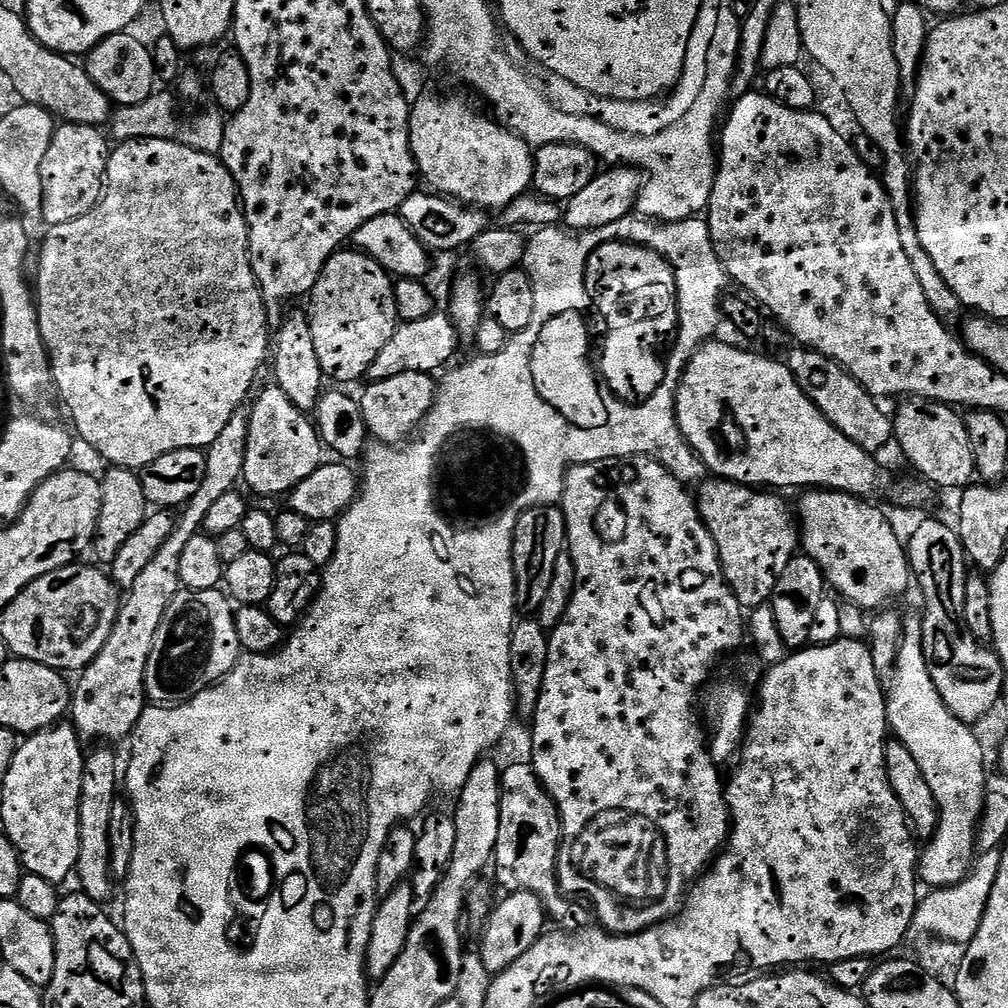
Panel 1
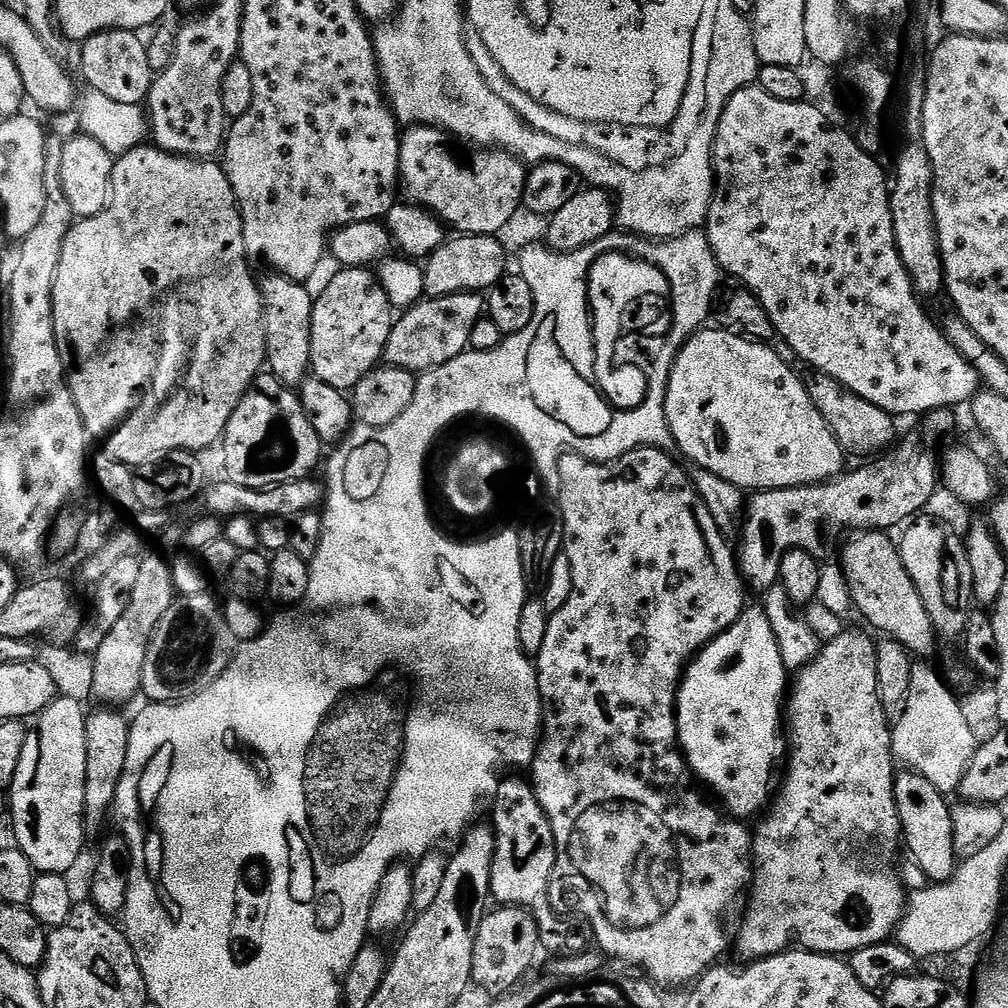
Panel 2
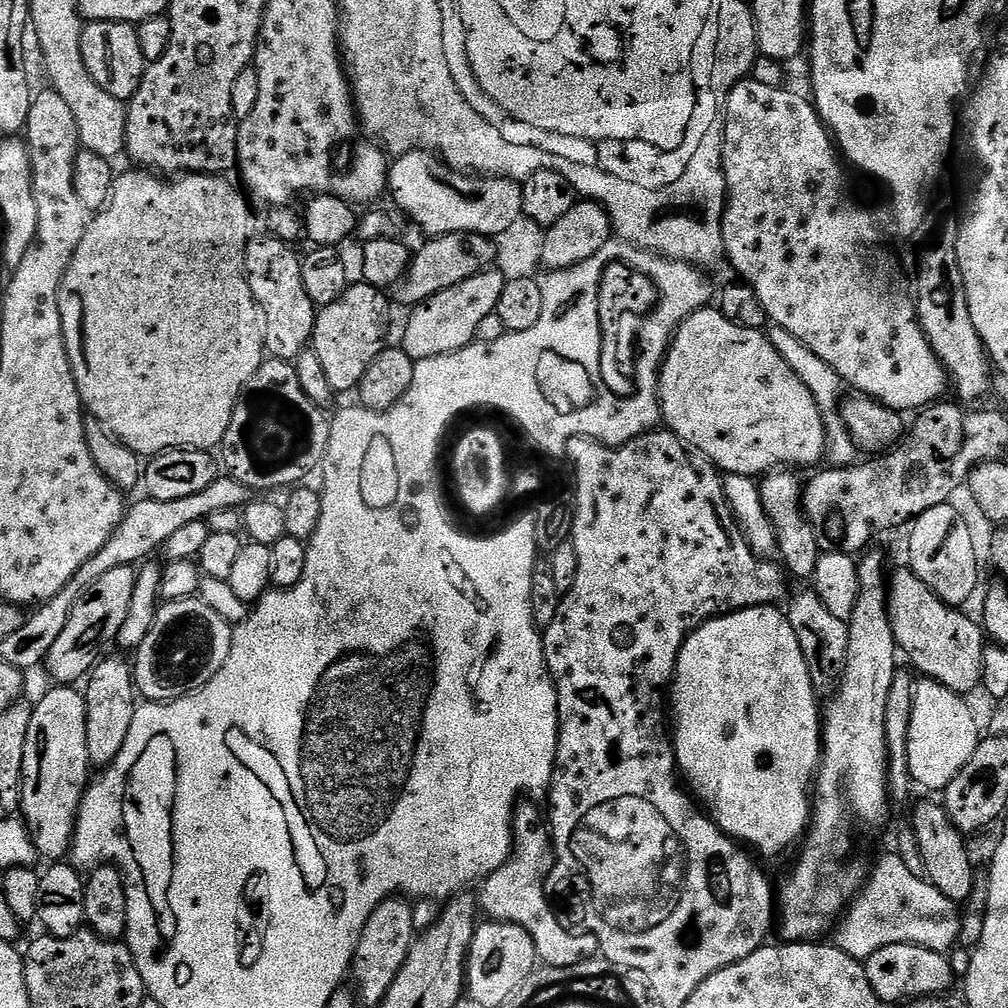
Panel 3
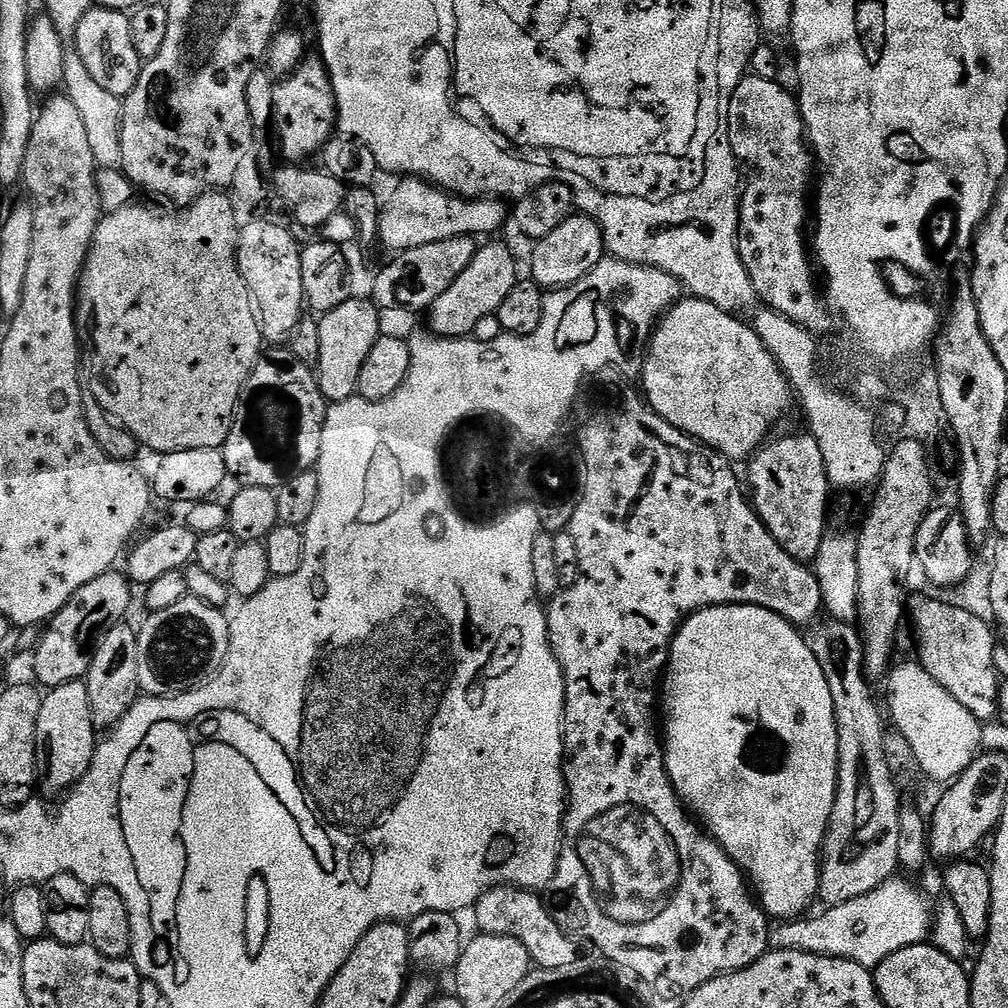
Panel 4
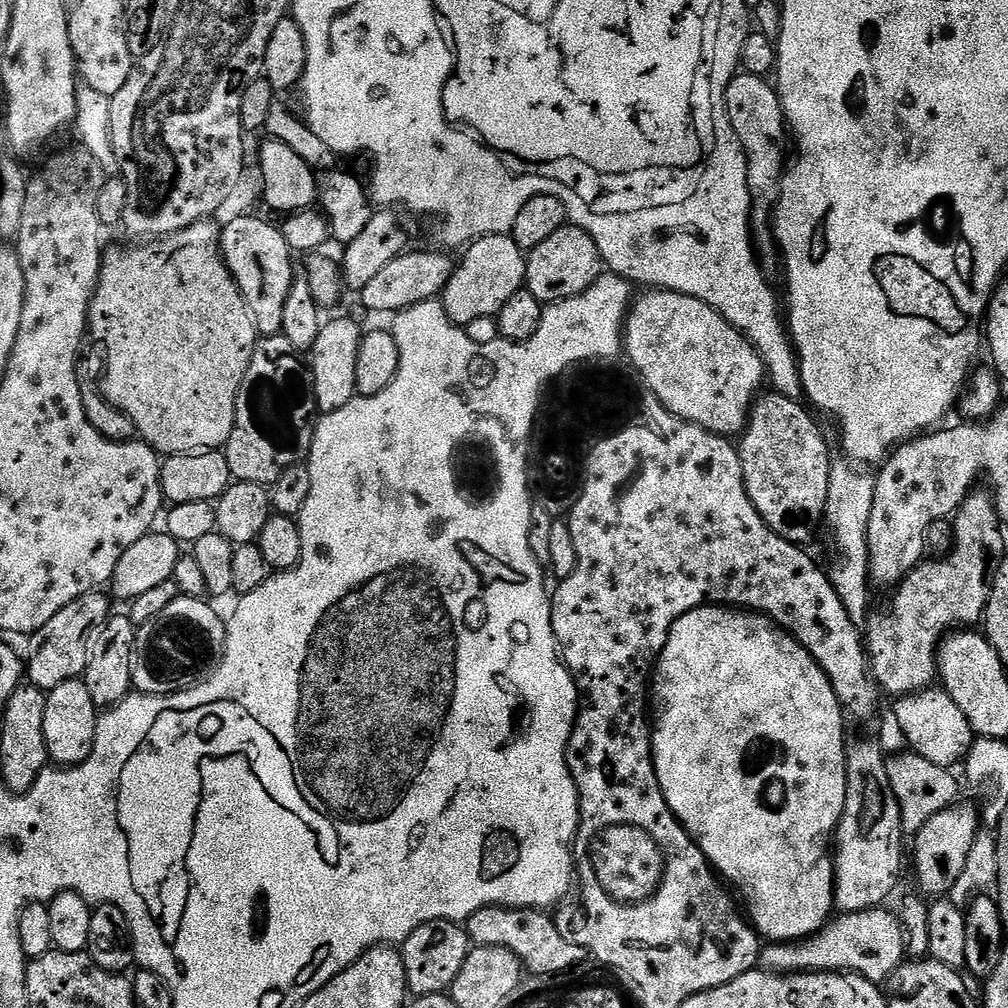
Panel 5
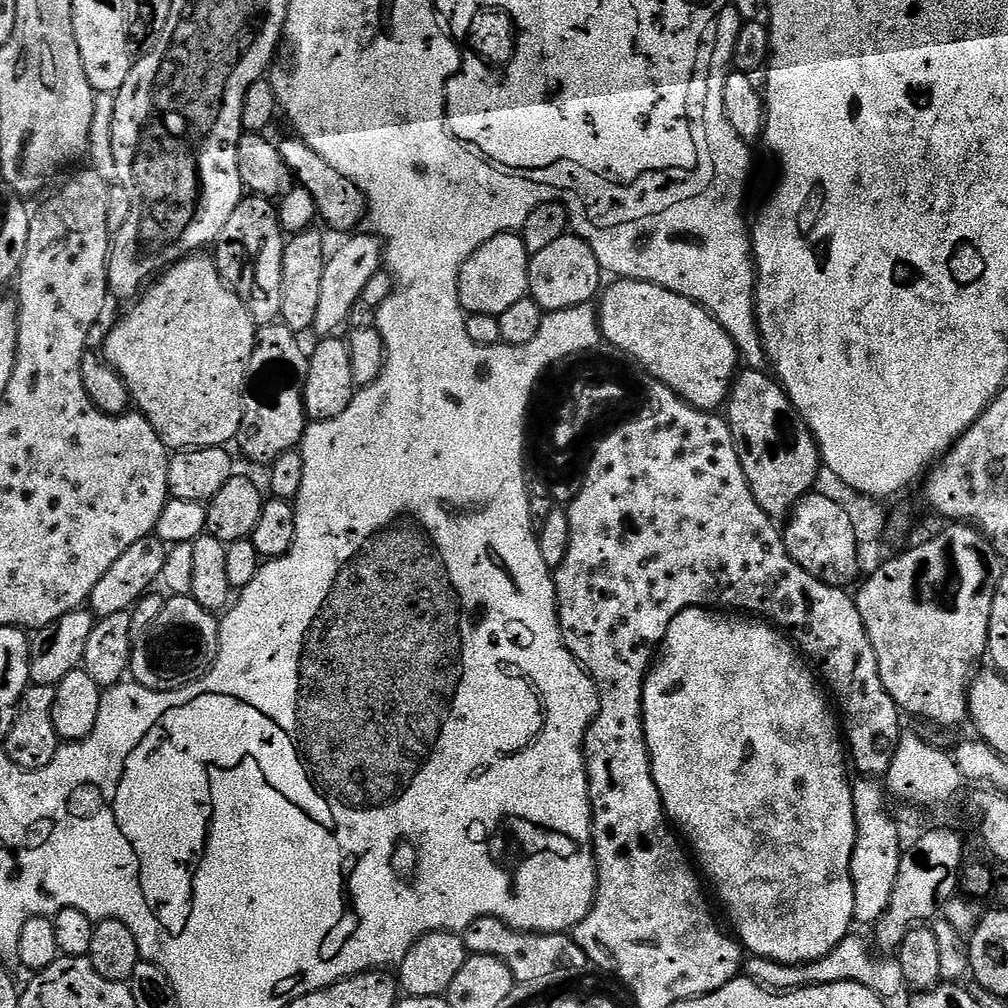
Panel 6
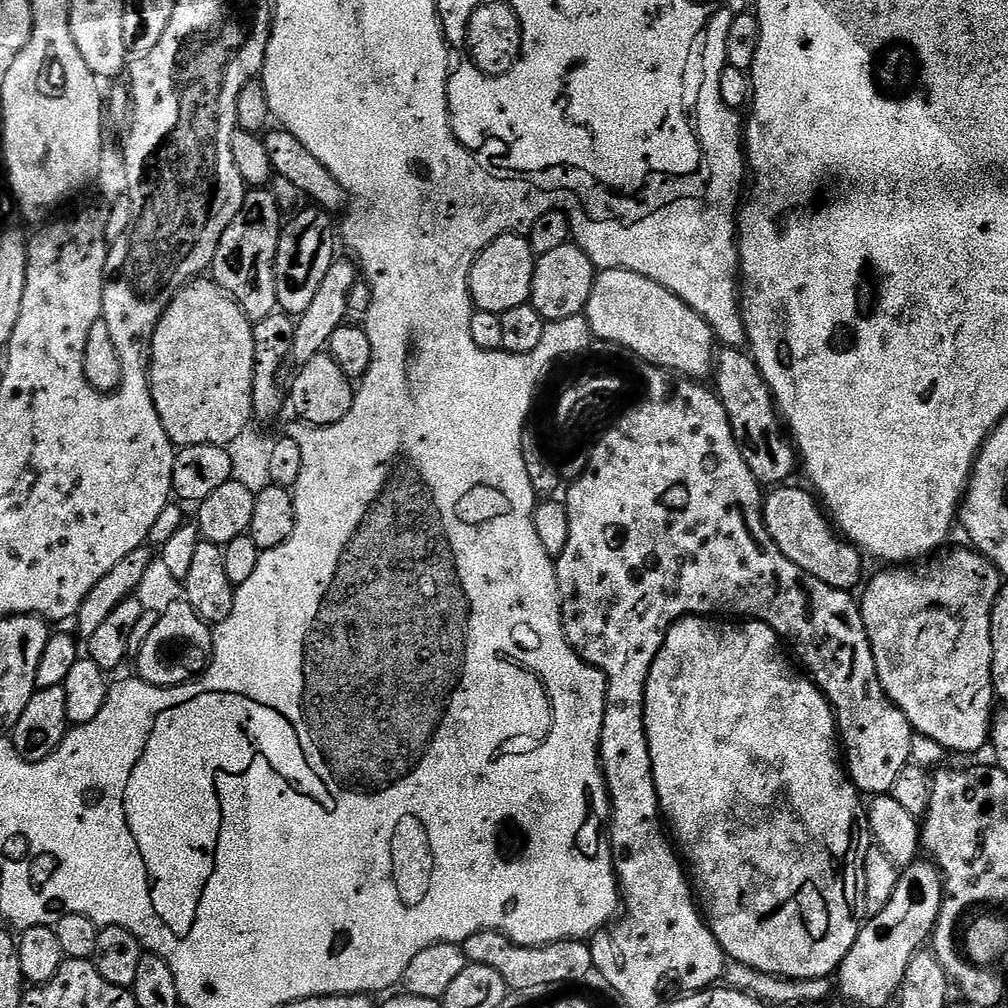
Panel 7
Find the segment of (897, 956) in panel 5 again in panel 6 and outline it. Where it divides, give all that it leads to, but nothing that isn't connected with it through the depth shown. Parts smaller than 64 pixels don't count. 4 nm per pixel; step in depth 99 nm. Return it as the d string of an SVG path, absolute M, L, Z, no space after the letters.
M850 934L833 952L826 954L821 960L816 960L812 964L783 964L782 962L774 962L770 958L749 955L742 968L747 979L754 981L755 984L763 984L769 990L826 986L830 982L858 982L870 990L874 990L883 1000L895 1002L903 992L906 992L899 959L885 958L883 955L877 954L869 941L868 945L862 937L856 935Z

